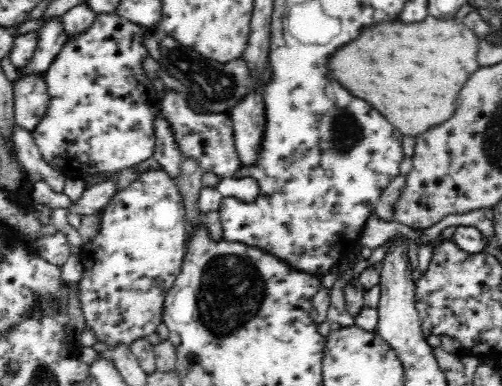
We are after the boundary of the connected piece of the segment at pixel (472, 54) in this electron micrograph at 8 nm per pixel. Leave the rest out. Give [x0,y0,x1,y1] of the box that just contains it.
[328,16,482,138]

